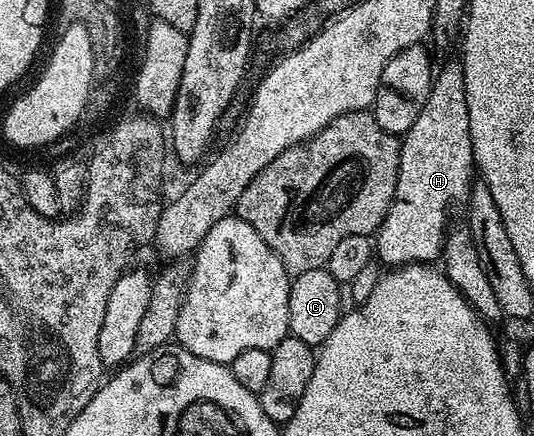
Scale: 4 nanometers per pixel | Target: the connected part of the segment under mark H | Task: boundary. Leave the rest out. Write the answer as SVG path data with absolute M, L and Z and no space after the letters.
M459 62L448 63L444 68L435 72L430 97L426 97L426 105L422 105L422 113L418 113L418 121L410 125L408 132L400 139L400 160L398 161L398 185L396 186L396 196L386 213L384 223L374 236L374 251L384 263L389 263L389 268L399 269L405 265L428 265L441 258L446 232L448 227L448 214L455 207L463 208L467 204L468 196L472 194L472 184L474 182L474 160L472 157L472 142L470 141L470 109L466 109L466 81L464 80L464 68Z

